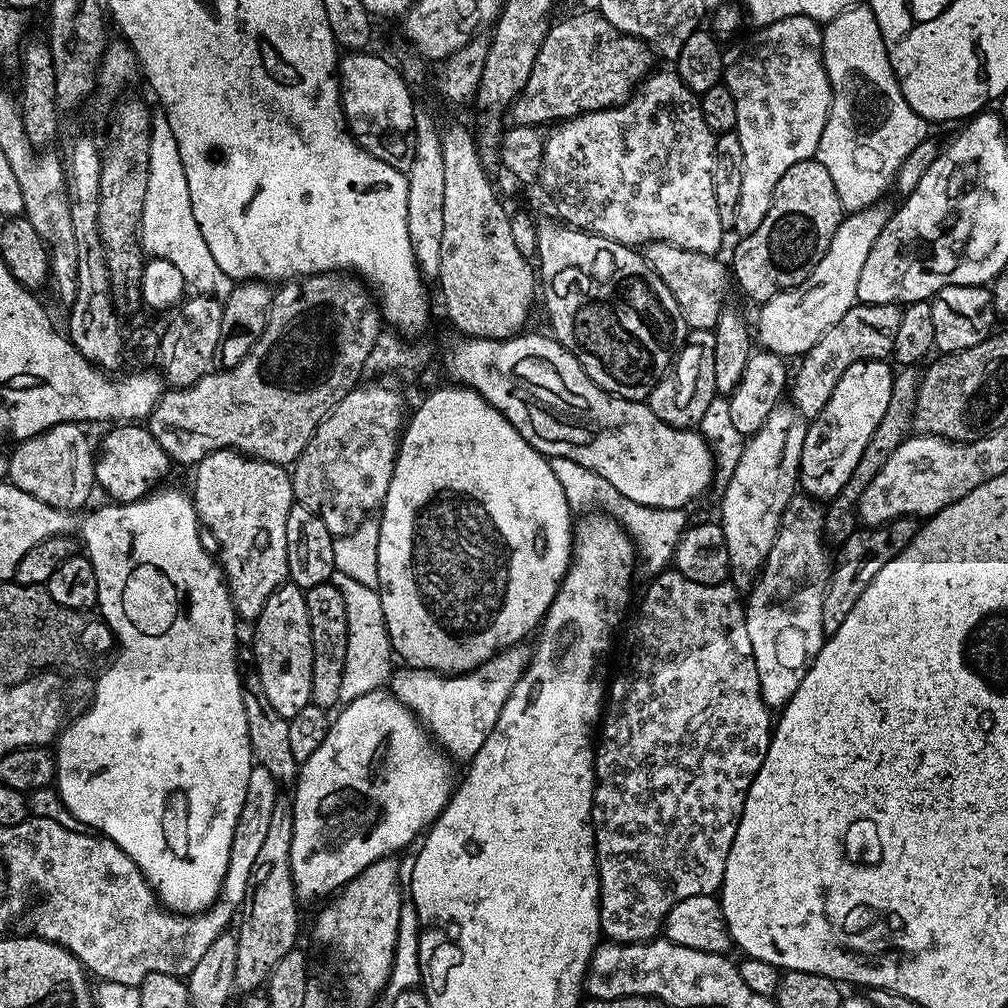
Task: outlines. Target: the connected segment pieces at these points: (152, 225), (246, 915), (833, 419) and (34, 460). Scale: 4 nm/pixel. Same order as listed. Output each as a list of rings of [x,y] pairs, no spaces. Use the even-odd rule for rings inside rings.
[[[162,110],[153,111],[150,120],[150,173],[138,229],[141,251],[151,259],[173,263],[181,271],[185,285],[197,295],[212,296],[223,301],[229,296],[234,281],[219,269],[218,262],[195,221],[194,210],[190,206],[190,190],[174,132]]]
[[[279,791],[275,798],[269,832],[251,872],[250,886],[242,905],[242,924],[236,932],[238,946],[235,989],[242,994],[259,991],[274,966],[295,949],[298,936],[298,897],[293,886],[289,852],[293,842],[293,795]]]
[[[887,359],[854,362],[838,378],[838,386],[834,386],[826,406],[822,406],[822,414],[811,417],[806,442],[802,442],[798,484],[813,500],[830,502],[850,482],[850,474],[854,474],[866,442],[870,442],[870,434],[874,434],[882,414],[886,414],[886,406],[890,406],[894,368],[888,363]]]
[[[59,424],[48,432],[19,441],[8,456],[8,480],[18,490],[38,498],[38,502],[46,502],[46,506],[75,513],[96,488],[94,444],[84,432],[87,431],[79,424]]]

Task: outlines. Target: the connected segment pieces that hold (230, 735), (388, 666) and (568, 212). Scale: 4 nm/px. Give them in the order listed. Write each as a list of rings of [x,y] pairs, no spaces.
[[[163,488],[153,490],[142,499],[129,504],[105,503],[105,508],[90,513],[80,524],[79,539],[88,561],[94,566],[94,578],[98,578],[98,612],[108,624],[118,647],[114,652],[116,661],[101,674],[100,681],[96,684],[92,705],[80,717],[77,715],[54,741],[54,789],[60,795],[65,810],[77,820],[77,825],[113,840],[138,865],[146,882],[156,893],[156,899],[169,912],[191,914],[207,912],[216,900],[220,887],[224,885],[224,875],[230,862],[230,846],[238,826],[238,814],[246,798],[246,778],[250,778],[254,761],[250,734],[246,730],[246,706],[242,706],[242,668],[241,665],[236,665],[238,617],[228,593],[228,585],[224,583],[224,569],[220,567],[217,557],[213,553],[211,556],[200,541],[202,525],[196,518],[196,507],[192,505],[191,495],[187,491],[179,492],[176,488]]]
[[[335,571],[330,581],[338,586],[342,602],[346,604],[346,670],[342,670],[341,701],[362,698],[362,694],[383,689],[394,671],[394,653],[382,614],[382,602],[377,589],[362,586],[362,582]]]
[[[668,70],[668,72],[653,71],[647,78],[641,80],[635,92],[629,97],[624,104],[620,104],[614,108],[598,109],[597,112],[586,112],[580,116],[575,116],[572,119],[567,119],[563,122],[557,123],[555,127],[547,133],[544,141],[544,153],[542,154],[542,166],[540,167],[540,179],[538,181],[539,187],[544,187],[548,191],[548,196],[552,199],[552,204],[556,207],[555,215],[559,217],[563,223],[567,224],[570,228],[579,228],[581,232],[593,232],[595,236],[601,236],[602,238],[610,238],[614,242],[619,244],[626,244],[629,246],[647,246],[653,242],[658,244],[673,244],[679,248],[685,248],[691,252],[701,252],[707,256],[719,253],[720,243],[723,242],[724,236],[726,236],[726,230],[722,226],[722,221],[718,218],[718,202],[714,198],[714,182],[712,181],[712,167],[714,166],[714,146],[716,145],[717,133],[710,130],[710,126],[706,126],[706,121],[702,119],[702,110],[700,109],[700,102],[697,93],[692,92],[689,88],[681,82],[679,76],[675,71]]]

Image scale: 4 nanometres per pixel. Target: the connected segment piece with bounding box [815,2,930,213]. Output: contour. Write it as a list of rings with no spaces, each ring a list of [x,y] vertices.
[[[857,3],[856,7],[838,14],[838,18],[823,25],[823,30],[822,58],[830,82],[832,101],[826,126],[822,130],[822,138],[818,138],[815,159],[819,160],[822,166],[826,166],[830,173],[834,190],[838,190],[838,202],[845,213],[857,212],[877,203],[883,197],[880,195],[895,181],[896,172],[902,162],[906,162],[910,150],[914,150],[918,142],[929,139],[930,124],[915,112],[910,102],[906,102],[890,66],[890,58],[886,54],[882,30],[878,30],[878,18],[874,18],[867,3]]]

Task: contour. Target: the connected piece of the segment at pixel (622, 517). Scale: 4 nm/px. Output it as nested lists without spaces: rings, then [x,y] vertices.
[[[551,457],[550,470],[554,470],[558,482],[562,482],[562,490],[566,490],[566,502],[573,513],[580,514],[595,509],[592,508],[595,504],[601,504],[604,507],[601,509],[624,527],[624,531],[636,546],[642,568],[645,568],[648,574],[659,574],[673,563],[674,545],[680,541],[680,535],[690,524],[687,516],[689,513],[685,509],[651,508],[638,502],[630,502],[630,498],[618,494],[618,490],[614,490],[614,486],[606,482],[606,478],[594,474],[594,470],[586,470],[586,466],[578,466],[578,462],[570,462],[570,458]]]

